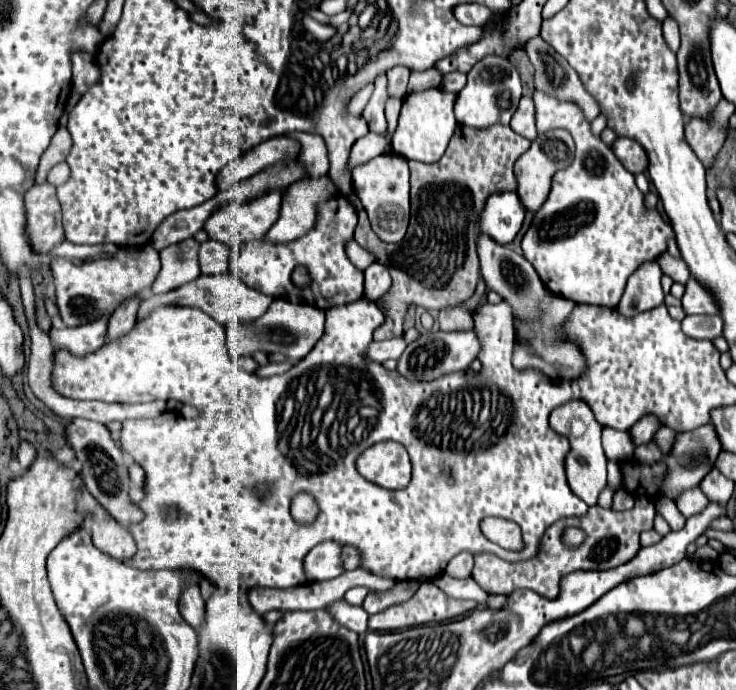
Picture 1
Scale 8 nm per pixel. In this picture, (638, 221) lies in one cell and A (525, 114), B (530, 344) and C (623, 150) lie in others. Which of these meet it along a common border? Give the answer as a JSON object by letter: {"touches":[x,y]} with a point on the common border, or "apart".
{"A":{"touches":[535,113]},"B":{"touches":[535,270]},"C":{"touches":[620,161]}}

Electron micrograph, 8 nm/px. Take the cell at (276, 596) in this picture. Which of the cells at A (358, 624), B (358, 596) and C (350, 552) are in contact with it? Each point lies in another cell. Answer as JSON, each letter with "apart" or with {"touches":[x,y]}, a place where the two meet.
{"A":{"touches":[334,601]},"B":{"touches":[355,587]},"C":{"touches":[354,569]}}

